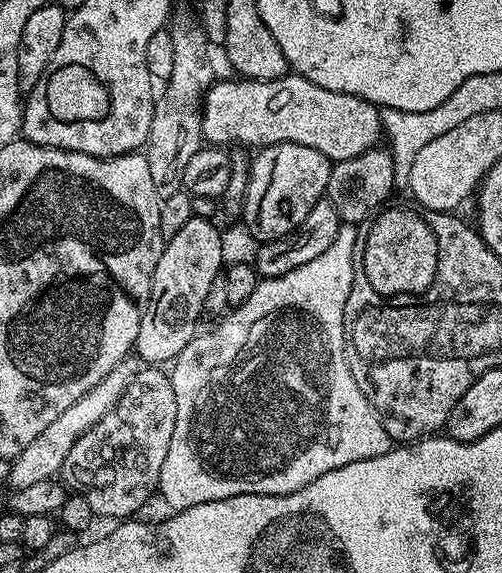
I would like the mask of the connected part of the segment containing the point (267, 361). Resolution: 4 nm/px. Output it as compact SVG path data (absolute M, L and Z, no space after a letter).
M342 225L335 236L331 248L327 252L315 256L315 260L307 260L307 264L299 264L291 272L278 278L261 278L255 292L247 296L238 306L232 307L218 321L214 330L198 333L179 352L179 356L171 363L169 379L175 388L175 433L171 436L171 448L167 448L167 460L163 460L163 472L159 472L159 498L162 498L168 509L176 512L195 508L195 504L207 504L215 500L227 500L231 496L244 494L290 494L311 480L319 480L327 472L335 468L343 468L343 464L355 464L355 460L371 460L371 456L383 456L391 448L391 439L383 428L379 416L371 408L367 396L355 384L355 376L349 367L347 357L347 335L345 332L345 309L349 293L353 287L353 253L357 239L357 226Z

